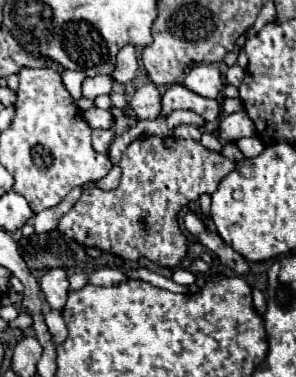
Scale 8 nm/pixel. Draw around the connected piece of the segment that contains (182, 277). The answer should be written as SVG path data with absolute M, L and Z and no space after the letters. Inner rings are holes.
M177 268L177 270L173 270L173 276L171 276L177 284L183 284L183 286L189 286L189 284L193 284L195 282L195 274L193 272L189 272L189 270L183 270L183 268Z

